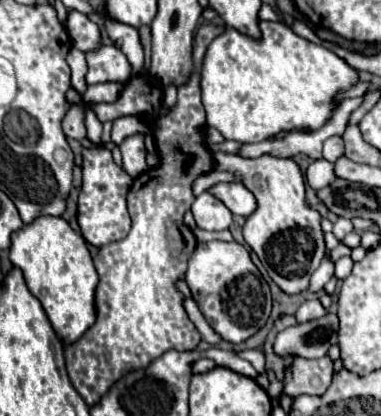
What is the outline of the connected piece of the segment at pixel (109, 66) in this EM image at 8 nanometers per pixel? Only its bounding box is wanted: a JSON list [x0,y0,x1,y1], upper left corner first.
[87,45,131,85]

